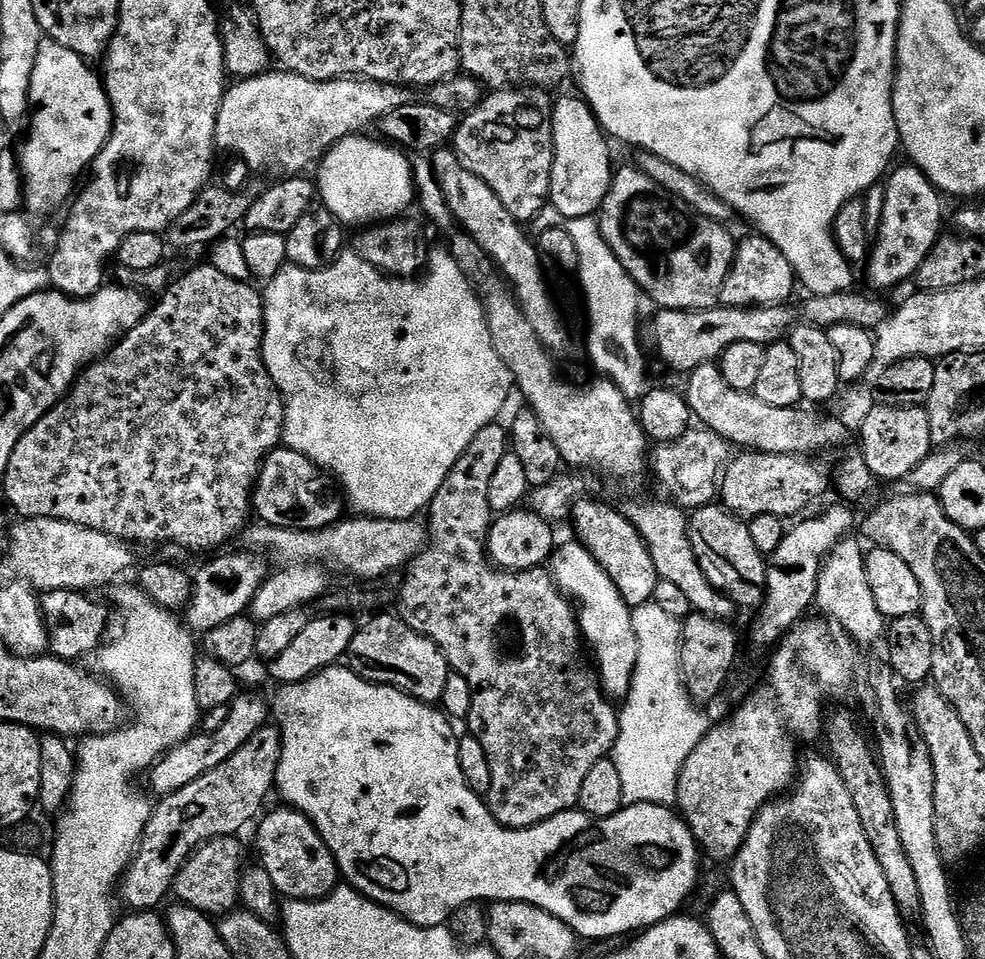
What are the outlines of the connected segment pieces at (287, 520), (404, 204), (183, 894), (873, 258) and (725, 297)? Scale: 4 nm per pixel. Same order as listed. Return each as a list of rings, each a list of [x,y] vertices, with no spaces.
[[[287,446],[278,447],[274,449],[273,452],[271,452],[271,454],[266,457],[266,459],[264,459],[264,464],[260,468],[260,473],[258,474],[258,478],[256,479],[256,486],[252,490],[252,508],[254,509],[255,515],[256,512],[258,515],[260,515],[257,517],[259,517],[259,519],[263,521],[263,523],[274,526],[275,528],[297,528],[298,530],[302,530],[303,532],[316,532],[320,528],[329,528],[331,524],[340,523],[342,517],[345,515],[346,500],[342,495],[341,489],[337,487],[335,483],[332,483],[332,485],[327,484],[327,482],[332,483],[326,479],[325,473],[319,466],[317,466],[314,462],[310,462],[310,458],[306,458],[306,454],[298,454],[294,449]]]
[[[357,134],[340,140],[324,156],[318,166],[320,170],[316,184],[319,199],[323,207],[334,214],[336,220],[348,228],[351,226],[358,226],[357,228],[371,227],[397,219],[405,215],[407,213],[405,211],[416,200],[415,169],[411,159],[401,149],[393,145],[381,142],[379,139],[376,141],[366,137]]]
[[[223,836],[196,849],[176,876],[175,899],[213,918],[233,911],[238,904],[238,885],[242,877],[240,859],[244,856],[244,848],[238,841],[236,836]]]
[[[915,164],[905,165],[905,168],[893,167],[887,177],[888,189],[884,192],[884,209],[880,212],[880,244],[871,245],[866,261],[868,280],[876,288],[896,288],[903,280],[911,281],[942,235],[941,193]]]
[[[751,234],[736,245],[736,257],[732,268],[726,274],[726,282],[722,282],[720,304],[725,308],[754,308],[774,304],[787,305],[792,291],[798,288],[796,272],[786,262],[786,254],[774,246],[772,240],[759,234]]]

